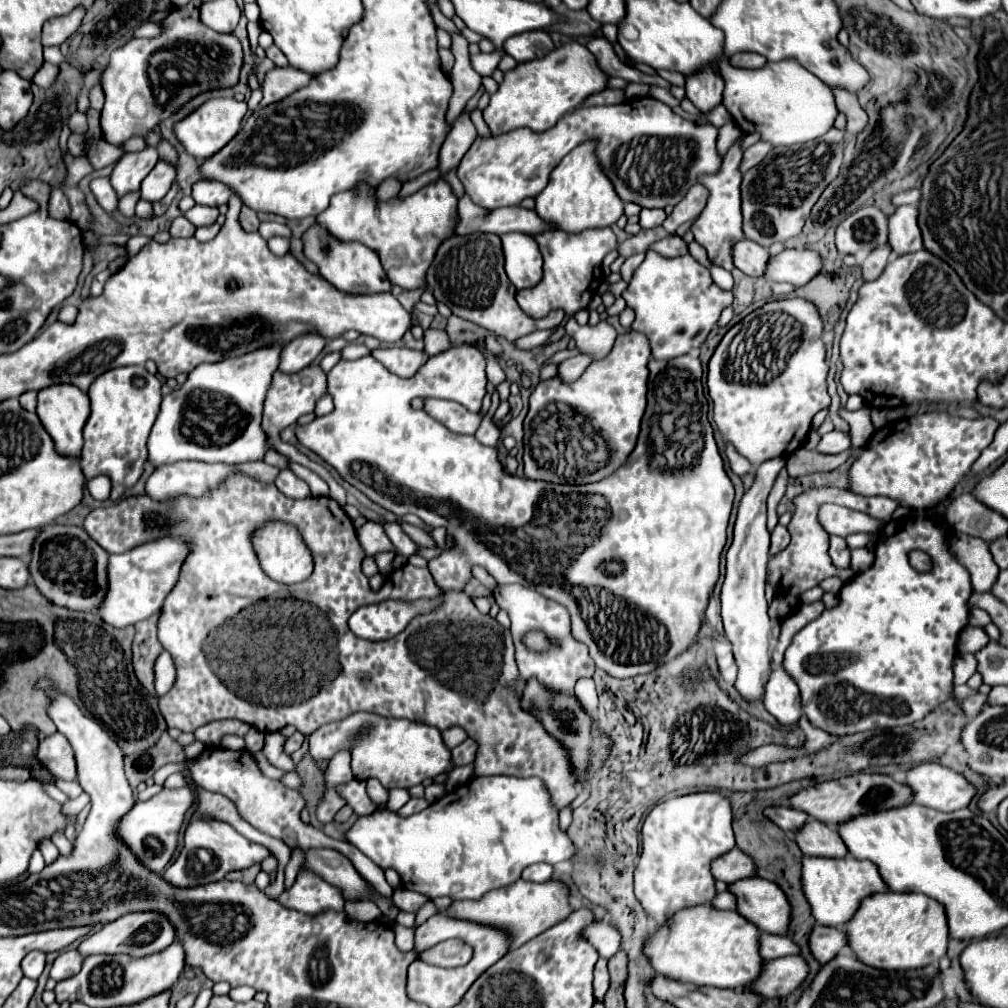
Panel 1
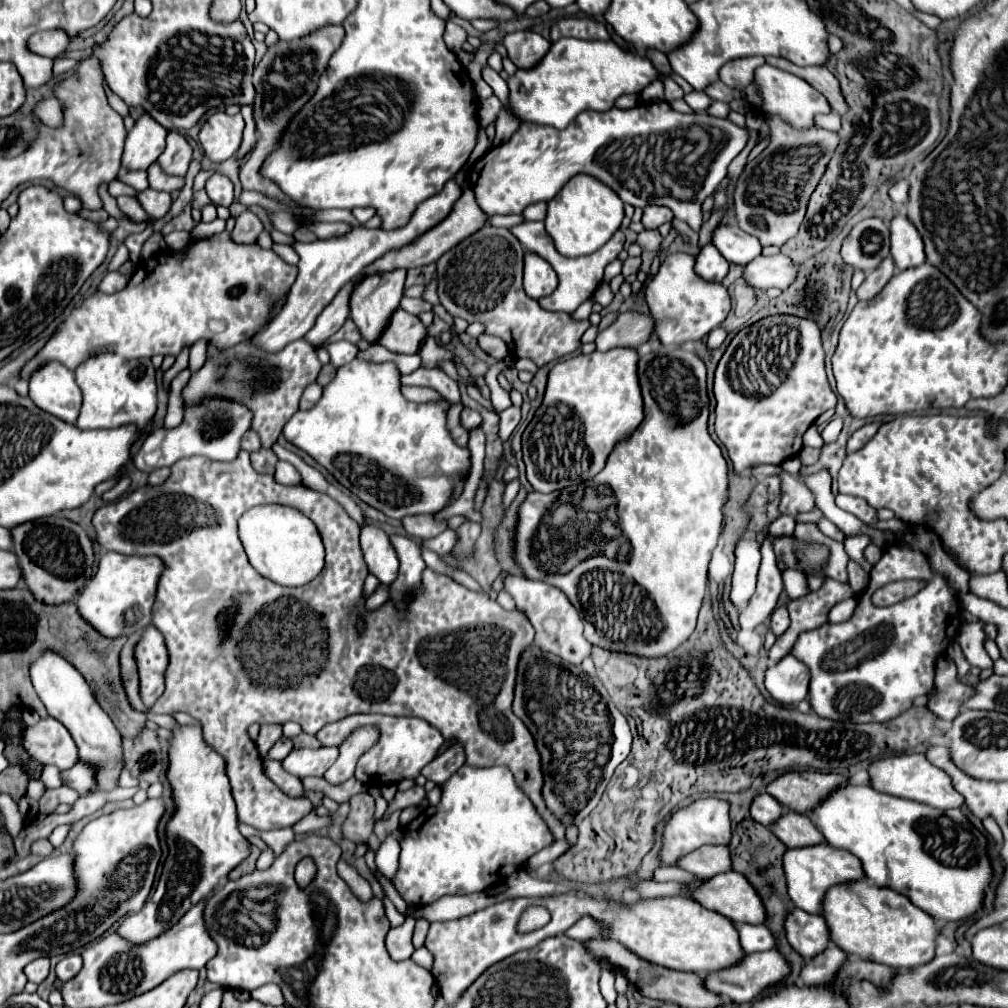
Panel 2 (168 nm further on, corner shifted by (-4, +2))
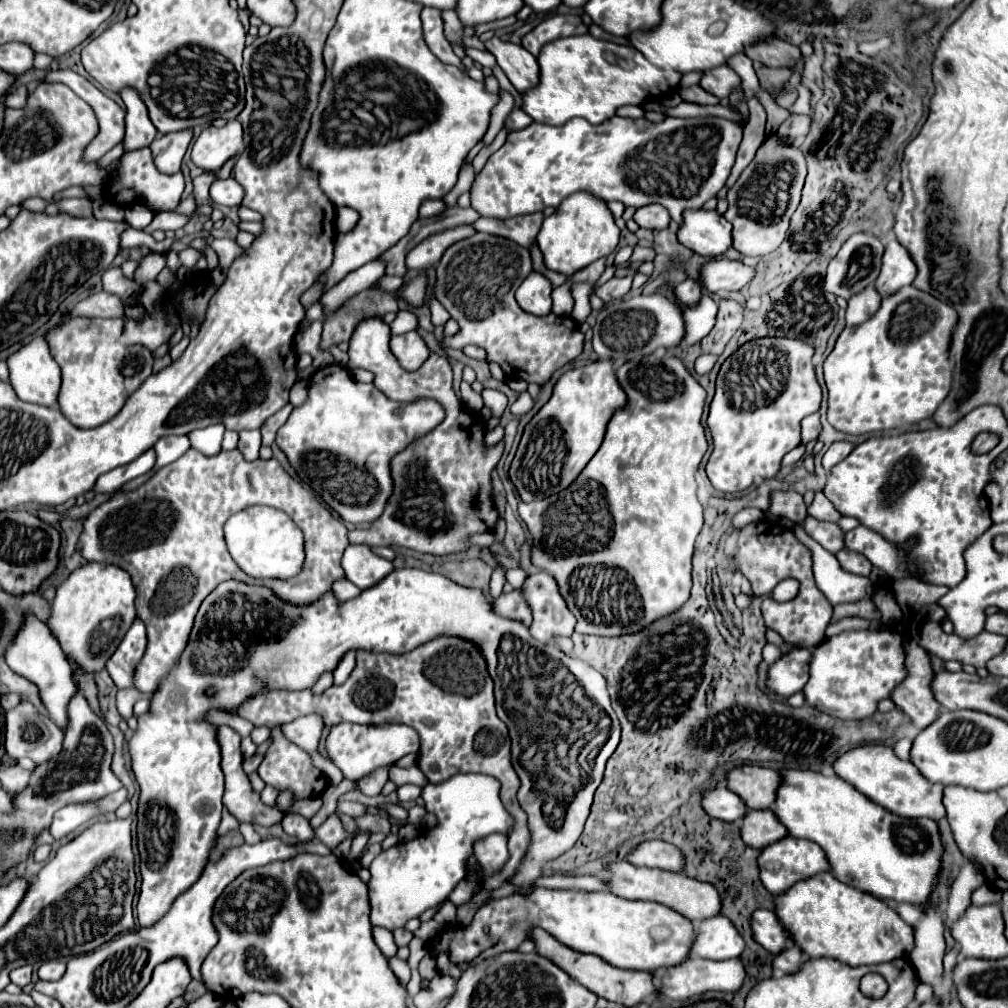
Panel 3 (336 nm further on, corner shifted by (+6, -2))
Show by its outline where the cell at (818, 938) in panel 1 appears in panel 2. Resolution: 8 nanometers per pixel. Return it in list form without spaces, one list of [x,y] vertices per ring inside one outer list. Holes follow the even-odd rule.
[[[793,909],[785,919],[789,943],[809,961],[831,943],[829,927],[821,915],[811,915],[801,909]]]

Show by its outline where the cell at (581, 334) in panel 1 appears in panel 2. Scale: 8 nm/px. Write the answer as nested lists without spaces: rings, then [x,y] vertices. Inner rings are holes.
[[[483,227],[445,255],[439,257],[437,265],[437,293],[441,305],[453,315],[467,323],[479,321],[485,325],[489,335],[501,337],[515,359],[529,357],[543,367],[545,363],[573,353],[579,347],[581,335],[589,329],[589,321],[571,321],[563,311],[551,313],[539,307],[539,303],[521,287],[523,275],[523,245],[509,229]]]

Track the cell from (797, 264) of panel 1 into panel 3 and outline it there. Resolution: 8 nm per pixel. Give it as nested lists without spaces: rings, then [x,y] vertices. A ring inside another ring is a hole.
[[[715,257],[701,265],[699,283],[709,293],[729,293],[739,291],[753,279],[755,269],[743,265],[741,261],[731,261],[727,257]]]

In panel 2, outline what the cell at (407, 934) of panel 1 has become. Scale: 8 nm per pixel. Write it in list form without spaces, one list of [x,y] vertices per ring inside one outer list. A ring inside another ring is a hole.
[[[425,947],[415,949],[415,953],[411,955],[411,959],[413,959],[417,965],[425,967],[425,969],[429,969],[429,967],[431,967],[431,953],[429,953]]]

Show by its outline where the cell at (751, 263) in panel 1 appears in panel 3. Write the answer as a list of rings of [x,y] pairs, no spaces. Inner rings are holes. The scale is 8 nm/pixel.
[[[685,211],[677,239],[699,255],[719,257],[731,249],[731,225],[717,211]]]

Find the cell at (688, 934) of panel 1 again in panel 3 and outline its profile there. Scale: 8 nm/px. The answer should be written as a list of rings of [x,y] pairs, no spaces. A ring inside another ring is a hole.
[[[537,887],[527,897],[511,895],[489,901],[475,913],[471,925],[455,925],[441,931],[441,943],[447,937],[445,947],[437,945],[437,937],[431,939],[431,953],[435,955],[437,971],[459,979],[465,967],[519,947],[521,941],[525,941],[527,929],[533,925],[545,929],[559,943],[571,947],[577,953],[597,955],[609,965],[641,971],[655,971],[659,967],[671,967],[685,961],[695,935],[689,919],[653,901],[621,899],[607,891],[583,893]],[[485,925],[489,927],[489,935],[483,933]]]

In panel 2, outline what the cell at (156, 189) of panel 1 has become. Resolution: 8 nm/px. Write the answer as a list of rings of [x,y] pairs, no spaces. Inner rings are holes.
[[[169,131],[167,133],[167,147],[159,155],[157,163],[167,175],[183,177],[187,173],[189,163],[191,163],[191,145],[177,131]]]

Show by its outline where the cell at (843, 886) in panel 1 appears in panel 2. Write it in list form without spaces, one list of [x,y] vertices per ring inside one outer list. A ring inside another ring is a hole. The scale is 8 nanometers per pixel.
[[[811,845],[803,849],[787,849],[783,857],[783,869],[787,875],[787,887],[789,887],[789,897],[793,903],[811,913],[811,915],[821,915],[823,909],[823,899],[827,891],[833,885],[843,885],[849,881],[861,881],[865,879],[863,875],[863,865],[855,855],[843,849],[835,849],[831,845]]]

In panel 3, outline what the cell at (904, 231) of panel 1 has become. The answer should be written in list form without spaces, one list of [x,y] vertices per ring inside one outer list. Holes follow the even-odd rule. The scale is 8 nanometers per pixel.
[[[891,241],[885,249],[883,255],[883,265],[881,265],[881,273],[875,281],[875,289],[879,291],[879,295],[893,295],[895,291],[899,291],[905,285],[911,285],[917,277],[917,267],[913,263],[913,259],[909,257],[907,249],[901,247],[901,243]]]

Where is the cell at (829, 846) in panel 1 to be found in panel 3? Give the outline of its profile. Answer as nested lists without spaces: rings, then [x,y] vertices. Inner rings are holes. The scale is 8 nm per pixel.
[[[755,809],[747,811],[741,825],[741,839],[745,845],[761,849],[771,845],[787,835],[787,829],[777,821],[773,811],[769,809]]]

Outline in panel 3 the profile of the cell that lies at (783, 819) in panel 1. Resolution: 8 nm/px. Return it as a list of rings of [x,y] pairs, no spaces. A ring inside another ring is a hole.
[[[727,787],[707,789],[703,793],[701,807],[705,809],[707,815],[711,815],[713,819],[721,819],[721,821],[741,821],[747,811],[743,801],[737,799],[737,795],[729,791]]]

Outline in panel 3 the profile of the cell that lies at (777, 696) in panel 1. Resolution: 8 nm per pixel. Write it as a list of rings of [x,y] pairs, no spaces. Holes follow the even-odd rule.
[[[795,649],[783,655],[769,667],[767,687],[781,697],[791,697],[809,681],[809,663],[811,649]]]

